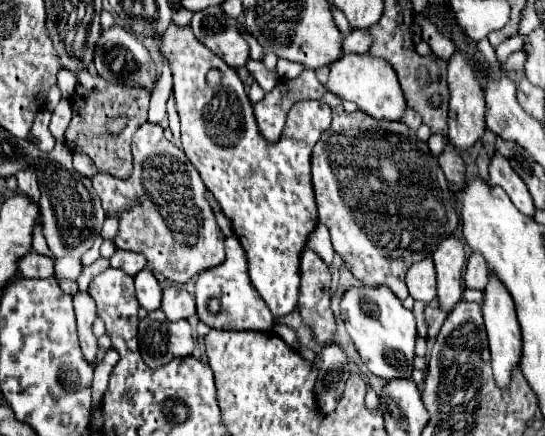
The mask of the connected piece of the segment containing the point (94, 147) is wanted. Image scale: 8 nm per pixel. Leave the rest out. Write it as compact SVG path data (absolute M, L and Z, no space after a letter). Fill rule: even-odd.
M82 70L76 78L76 92L70 100L74 118L66 130L66 146L72 152L88 154L100 172L128 178L128 174L132 174L132 134L148 120L148 100L150 94L140 88L114 86L104 82L100 76L92 76L88 70ZM122 116L126 118L126 126L120 134L110 134L106 130L106 122Z

